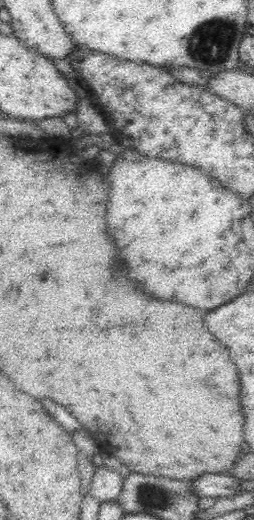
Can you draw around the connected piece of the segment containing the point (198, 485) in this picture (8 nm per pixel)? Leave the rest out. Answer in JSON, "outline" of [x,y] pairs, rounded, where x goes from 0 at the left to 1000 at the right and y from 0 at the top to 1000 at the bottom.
{"outline":[[[807,908],[756,927],[756,946],[780,956],[913,958],[933,952],[937,921],[886,910]]]}

